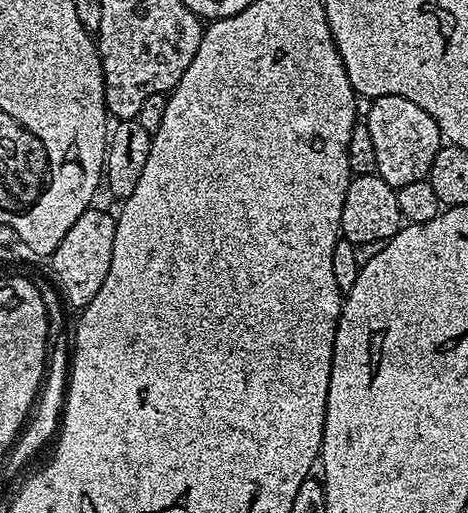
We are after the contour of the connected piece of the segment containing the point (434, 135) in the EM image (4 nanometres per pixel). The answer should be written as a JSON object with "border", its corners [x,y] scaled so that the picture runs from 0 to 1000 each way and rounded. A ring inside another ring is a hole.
{"border":[[[814,187],[791,201],[780,244],[788,250],[788,265],[797,265],[797,288],[806,294],[806,337],[823,351],[823,359],[846,366],[865,359],[882,359],[882,351],[912,345],[925,320],[925,304],[934,304],[942,283],[942,263],[925,226],[908,218],[908,211],[891,211],[882,195],[865,195],[865,187]]]}

